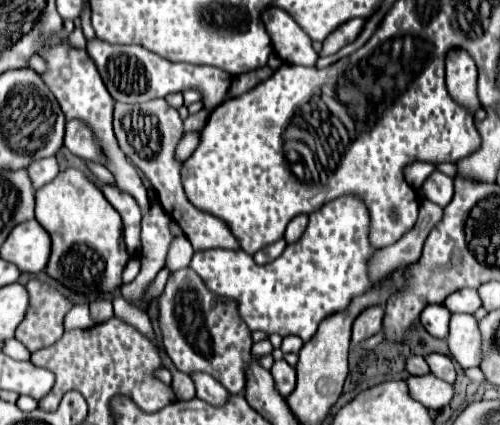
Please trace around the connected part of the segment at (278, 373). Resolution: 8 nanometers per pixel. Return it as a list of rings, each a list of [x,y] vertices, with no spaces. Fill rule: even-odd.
[[[285,360],[273,364],[271,374],[275,378],[275,386],[283,398],[287,398],[295,390],[295,368],[289,366]]]

